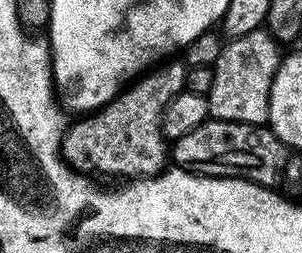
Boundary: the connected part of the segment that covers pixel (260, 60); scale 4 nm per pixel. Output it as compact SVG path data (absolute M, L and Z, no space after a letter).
M268 34L230 39L211 65L213 81L207 97L210 117L215 120L230 120L236 124L264 125L269 119L271 82L283 59L280 50L282 51L278 41Z

